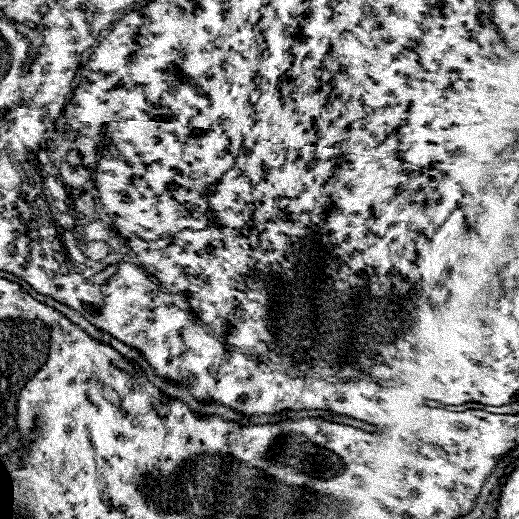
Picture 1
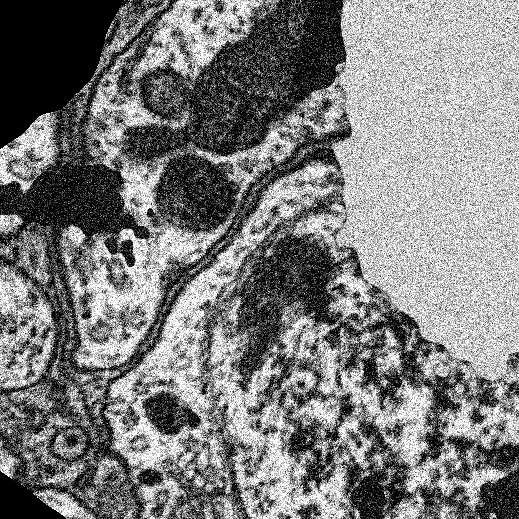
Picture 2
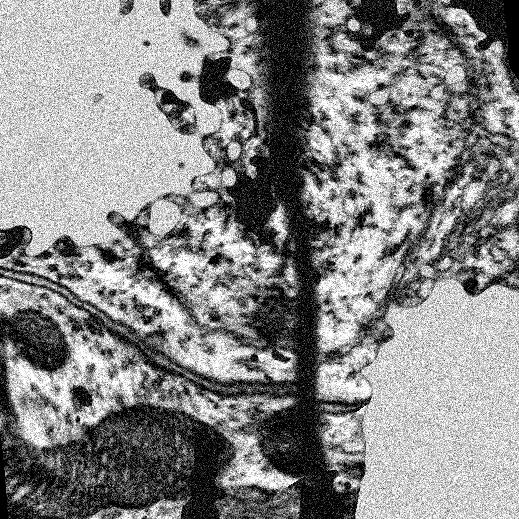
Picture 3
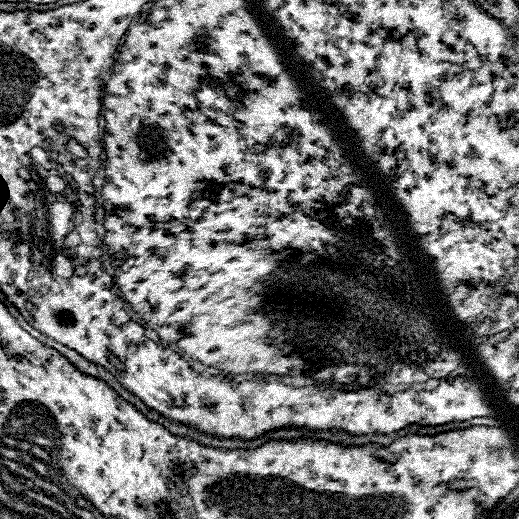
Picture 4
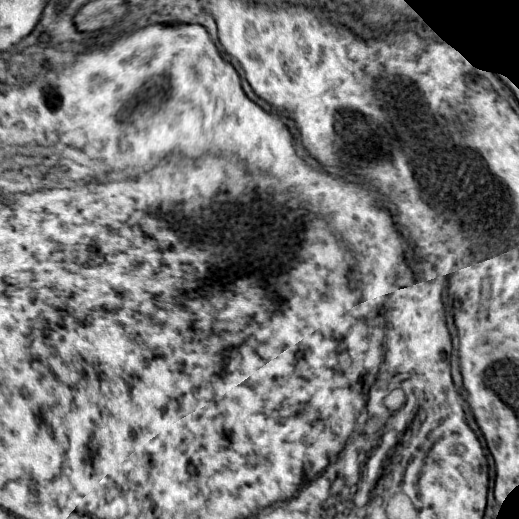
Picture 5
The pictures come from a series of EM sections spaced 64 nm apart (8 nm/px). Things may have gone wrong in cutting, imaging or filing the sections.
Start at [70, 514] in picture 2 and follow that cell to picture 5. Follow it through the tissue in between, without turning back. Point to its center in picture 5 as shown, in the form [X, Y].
[12, 15]

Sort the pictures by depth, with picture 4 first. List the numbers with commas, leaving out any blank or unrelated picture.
4, 1, 5, 2, 3

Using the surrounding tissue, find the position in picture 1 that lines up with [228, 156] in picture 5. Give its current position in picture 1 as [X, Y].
[395, 376]

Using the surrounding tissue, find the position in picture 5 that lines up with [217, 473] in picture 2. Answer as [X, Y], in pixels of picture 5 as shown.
[64, 173]

